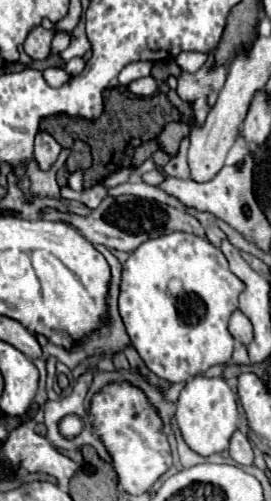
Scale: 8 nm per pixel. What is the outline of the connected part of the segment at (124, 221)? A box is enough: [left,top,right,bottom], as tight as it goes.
[41,196,205,252]

